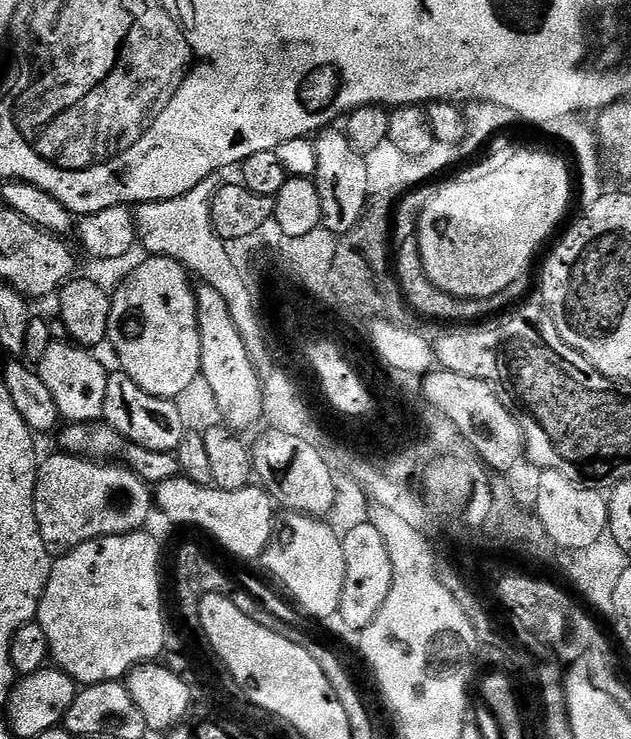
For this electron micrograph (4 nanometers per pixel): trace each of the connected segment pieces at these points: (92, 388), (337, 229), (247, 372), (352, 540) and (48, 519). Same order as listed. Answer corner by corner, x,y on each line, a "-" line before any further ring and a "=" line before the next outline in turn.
53,342
50,350
46,350
38,361
42,382
46,382
50,394
54,394
61,417
73,424
90,424
99,421
104,414
106,382
110,372
104,369
98,357
92,355
96,354
71,342
=
329,126
315,137
314,154
317,155
317,170
314,175
318,198
322,206
322,227
337,238
347,237
358,226
369,194
366,186
365,153
354,147
344,130
=
201,283
196,288
196,313
200,323
200,375
210,382
221,418
227,427
237,434
244,434
261,419
265,419
264,391
258,370
234,326
234,317
226,298
214,290
214,286
=
370,522
343,533
342,554
346,558
346,578
342,586
338,620
353,634
359,634
366,626
370,626
370,622
374,622
378,610
382,610
394,582
394,566
390,562
390,550
386,550
386,541
=
55,454
56,456
48,456
39,461
36,469
36,493
34,494
34,510
36,511
36,521
38,522
38,530
42,534
45,544
49,549
56,550
71,550
85,544
91,540
100,540
103,536
121,536
122,534
130,534
131,532
141,531
145,527
144,524
148,520
148,515
154,512
154,492
148,484
144,482
138,474
127,466
121,466
116,462
97,462
91,458
83,456
69,456
67,454

